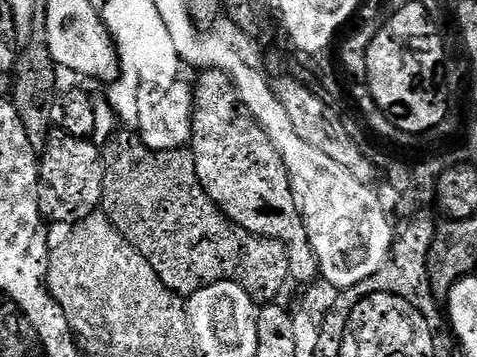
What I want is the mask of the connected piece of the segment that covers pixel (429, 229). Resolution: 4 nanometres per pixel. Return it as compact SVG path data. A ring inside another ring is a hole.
M419 215L407 228L398 232L395 244L391 247L391 257L387 264L373 277L359 283L359 299L363 295L375 291L391 291L391 295L403 295L407 301L419 305L419 309L427 315L427 323L435 323L435 327L445 327L445 319L441 314L441 307L435 304L436 292L433 290L431 279L427 275L427 258L431 246L437 241L435 223L427 215Z

